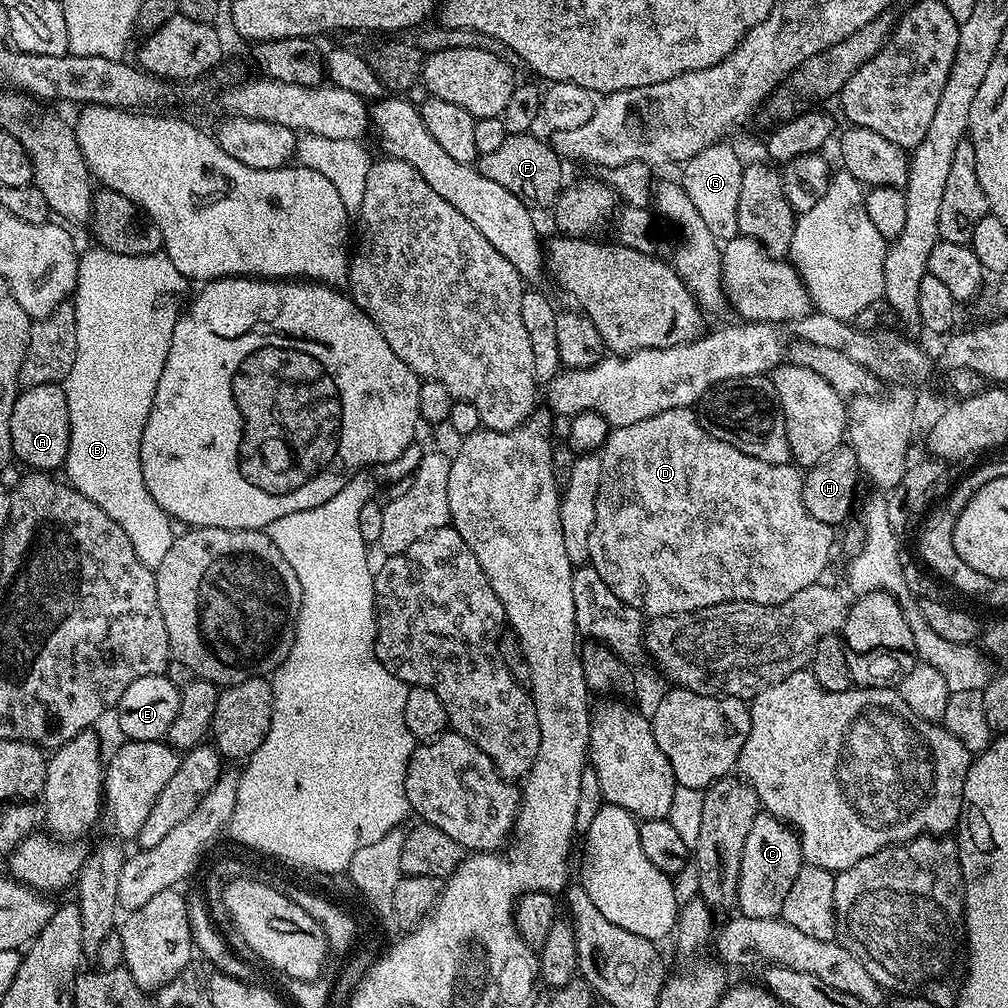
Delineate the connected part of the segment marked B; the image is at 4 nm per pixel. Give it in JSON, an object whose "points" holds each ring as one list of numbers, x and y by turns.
{"points":[[92,246,89,252,81,251,79,253,78,278,76,279,76,291,74,293,74,307,76,309,76,353,74,354,74,366,70,366,70,374,62,381,62,387,66,394,66,406,70,410,70,446,68,453,62,465,63,475,67,483,71,484,74,490,86,494,94,506,106,510,122,530,126,530,126,538,134,546,134,554,138,554,141,562,151,569,156,569,166,558,166,550,170,550,174,539,174,521,154,502,150,490,146,490,146,482,142,478,142,458,140,457,140,447,142,446,142,430,146,426,146,418,152,409,154,394,158,390,158,378,162,378,162,366,166,366,166,358,170,354,170,338,174,334,174,326,177,318,180,317,182,309,185,307,184,291,190,288,189,281,184,279,182,274,170,262,166,254,157,254,154,256,127,256,126,254,114,254,110,250,99,246]]}

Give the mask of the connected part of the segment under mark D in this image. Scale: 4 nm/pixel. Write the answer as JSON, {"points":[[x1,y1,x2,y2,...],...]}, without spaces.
{"points":[[675,408,662,414,654,414,654,418,646,418,646,422,634,422,634,426,612,428,604,440,602,449,602,482,596,499,596,517,594,530,590,534,590,554,588,564,598,570,598,578,610,586,610,590,624,604,634,606,645,617,677,616,683,612,697,612,710,606,729,604,735,600,745,600,755,604,781,604,798,590,806,590,806,586,817,583,832,556,833,525,818,522,810,510,806,510,806,502,802,502,802,486,804,477,799,467,787,464,771,464,762,462,762,458,750,458,750,454,742,454,734,445,724,440,715,440,700,425,697,413,692,408]]}

